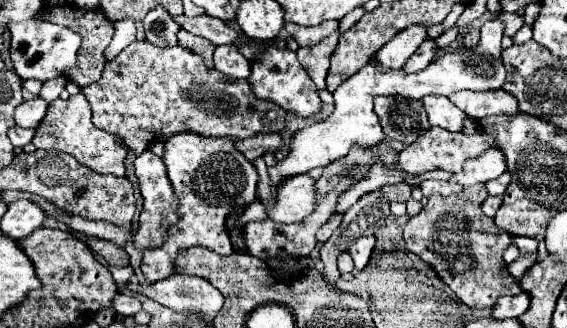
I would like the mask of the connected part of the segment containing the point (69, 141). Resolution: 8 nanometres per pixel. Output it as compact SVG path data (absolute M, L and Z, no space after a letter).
M83 93L79 95L71 95L67 101L55 99L49 109L45 119L41 121L41 125L37 127L37 135L33 145L37 149L51 149L51 151L63 151L73 155L81 165L97 171L97 173L113 173L113 175L125 175L125 147L121 143L117 143L117 139L95 127L91 121L91 107L89 101L83 97Z

